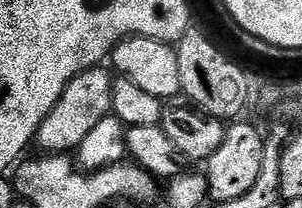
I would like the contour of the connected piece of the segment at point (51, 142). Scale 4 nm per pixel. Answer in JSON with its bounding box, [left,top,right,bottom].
[34,64,115,155]

